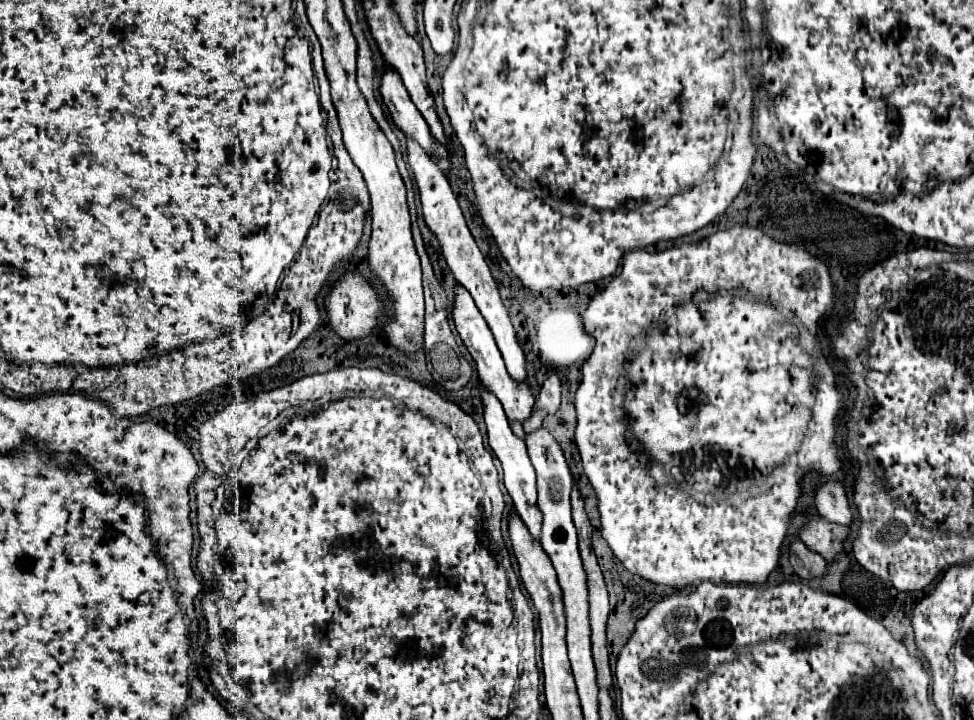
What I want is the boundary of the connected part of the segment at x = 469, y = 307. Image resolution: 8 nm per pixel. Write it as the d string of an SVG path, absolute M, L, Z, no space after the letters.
M457 284L455 286L455 302L453 302L453 320L455 320L455 328L467 348L467 352L471 354L475 366L477 366L477 372L479 372L479 380L483 386L487 386L497 398L499 402L503 404L505 408L505 414L509 420L521 420L525 422L529 418L529 412L533 410L533 404L535 404L535 398L533 394L529 394L529 386L525 382L521 384L513 384L513 380L509 380L509 374L505 372L505 364L501 360L501 352L493 340L493 334L489 332L489 326L485 324L481 312L477 310L471 294L461 286Z

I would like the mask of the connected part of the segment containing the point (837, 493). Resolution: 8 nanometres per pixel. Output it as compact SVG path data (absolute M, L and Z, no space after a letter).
M827 482L819 486L815 502L817 502L819 514L825 520L833 524L841 524L841 526L851 526L853 512L851 512L845 488L839 482Z

